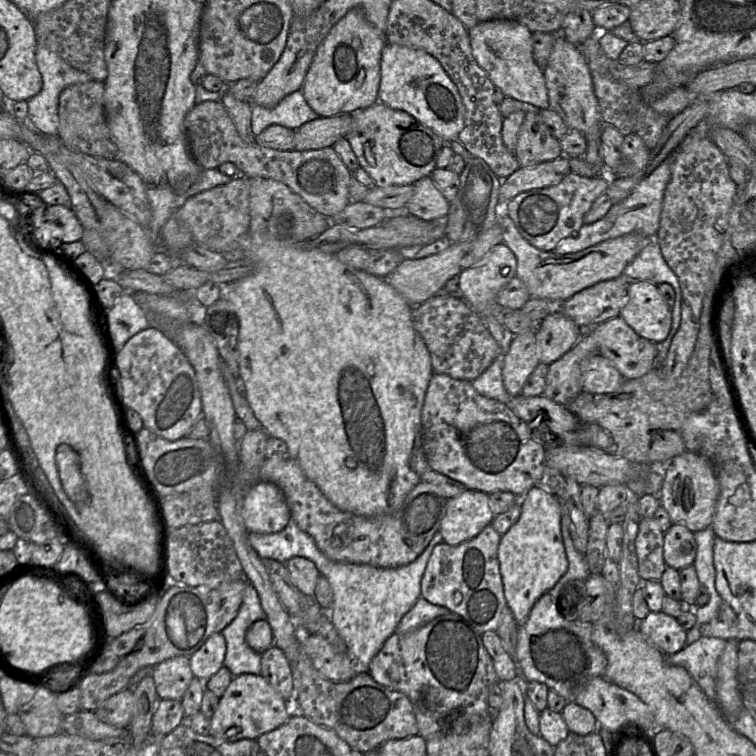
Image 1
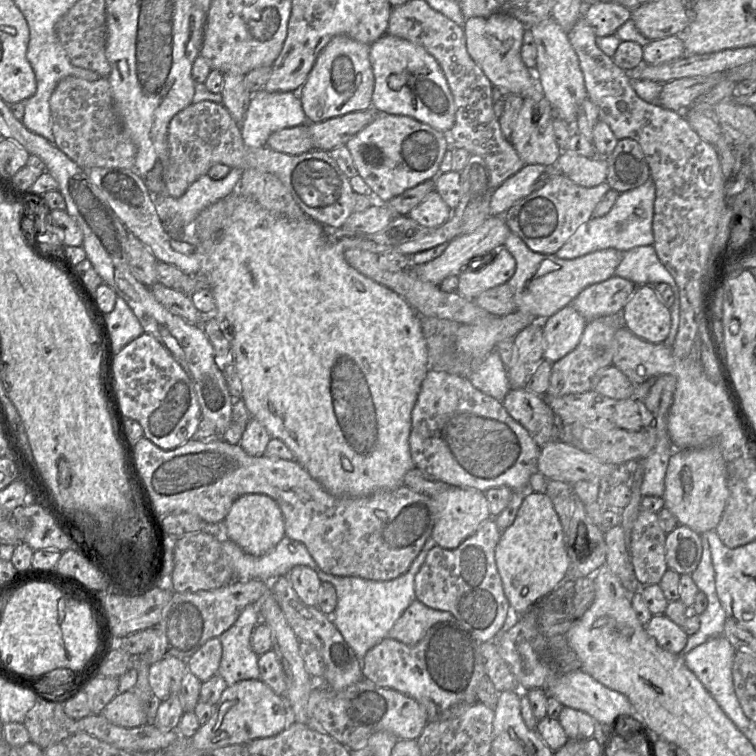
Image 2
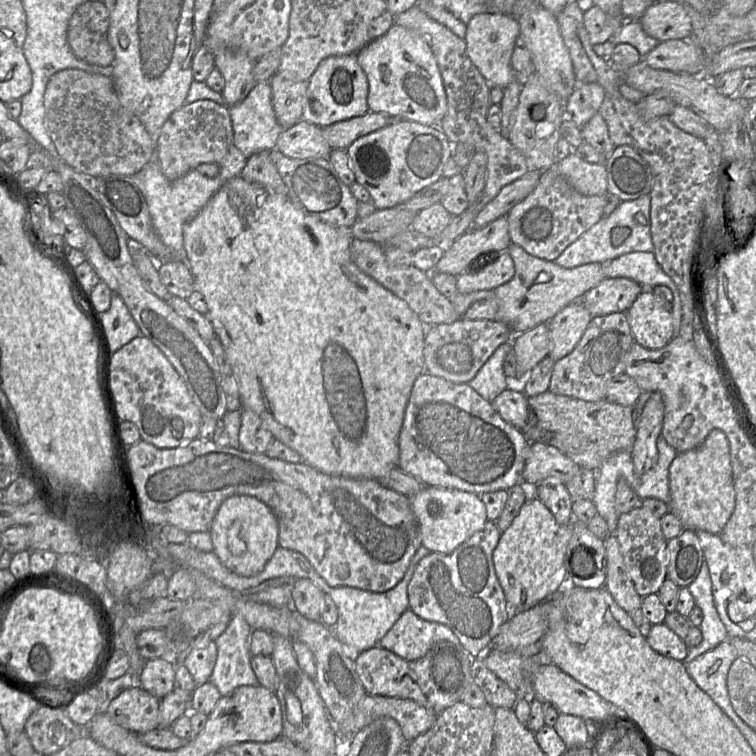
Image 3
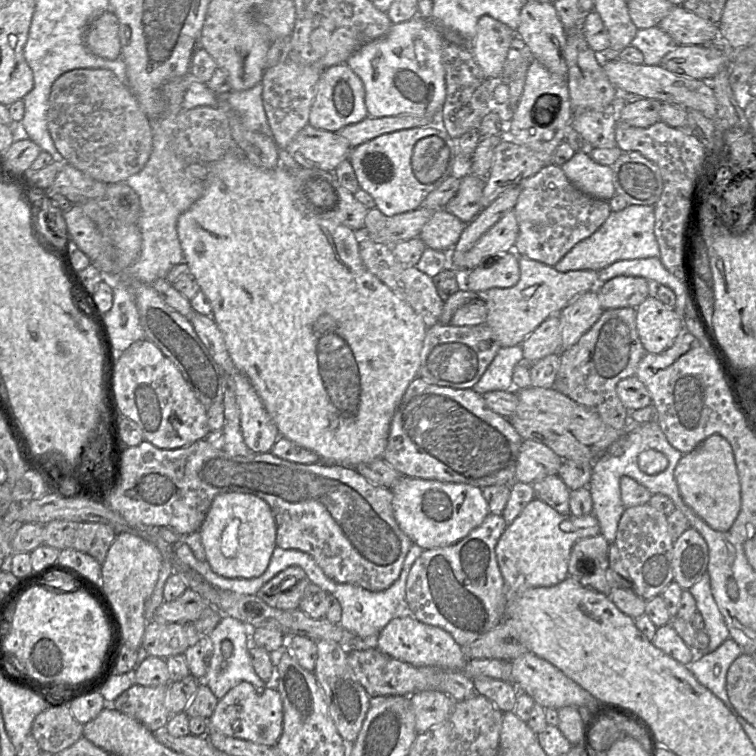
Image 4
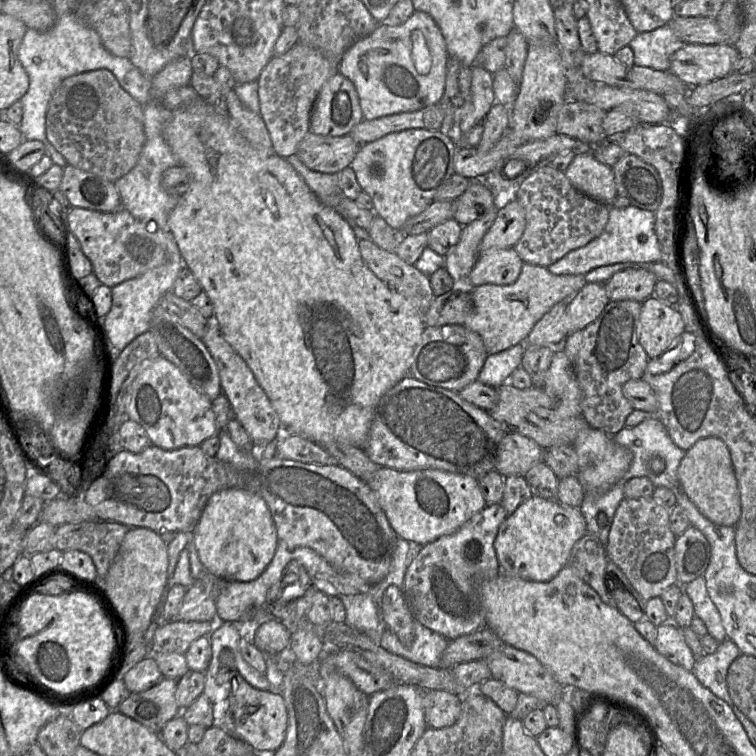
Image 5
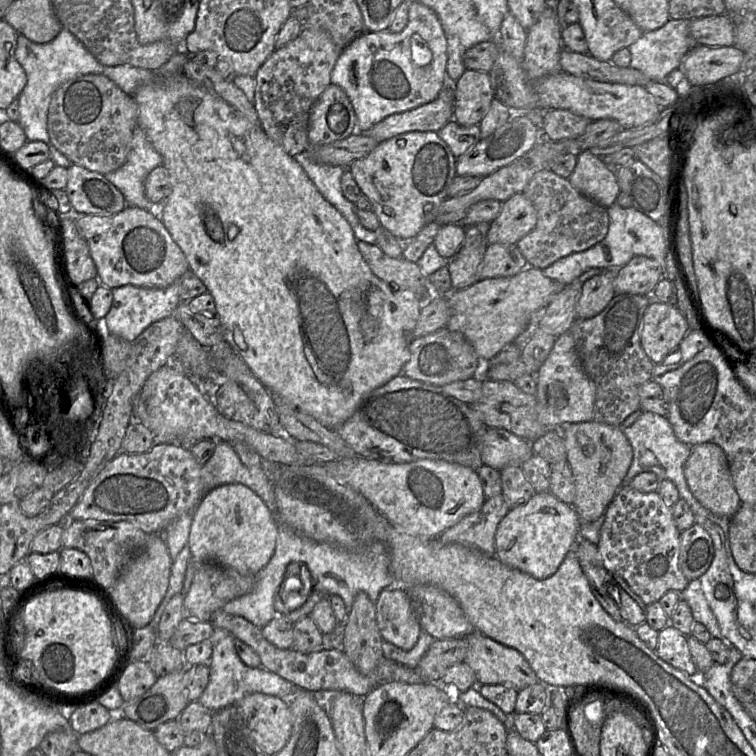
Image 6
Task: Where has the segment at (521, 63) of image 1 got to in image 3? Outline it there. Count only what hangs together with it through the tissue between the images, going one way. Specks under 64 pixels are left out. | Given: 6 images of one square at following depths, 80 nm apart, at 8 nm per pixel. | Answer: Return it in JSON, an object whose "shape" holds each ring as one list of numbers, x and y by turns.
{"shape":[[478,13,466,25,466,51,472,63,491,86,505,88,517,74,511,66,511,55,519,36,518,20,503,13]]}

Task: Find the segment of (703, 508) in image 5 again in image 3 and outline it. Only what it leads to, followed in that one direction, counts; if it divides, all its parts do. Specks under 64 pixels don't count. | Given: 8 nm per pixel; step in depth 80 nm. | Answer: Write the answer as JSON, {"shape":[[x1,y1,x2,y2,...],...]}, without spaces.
{"shape":[[713,429,698,447,677,453,669,468,670,512,673,512,684,528,703,530,719,535,735,508,735,490,732,475,729,442,719,429]]}

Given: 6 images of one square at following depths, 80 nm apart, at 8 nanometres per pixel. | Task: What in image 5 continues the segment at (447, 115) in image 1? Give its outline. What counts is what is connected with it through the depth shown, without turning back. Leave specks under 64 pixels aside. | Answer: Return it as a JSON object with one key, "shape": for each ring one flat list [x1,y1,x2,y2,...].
{"shape":[[415,10,401,25,380,23,371,34,357,40,342,56,337,71,353,82,363,120,372,120,385,115,416,111,439,103,445,89,448,57,446,42,437,23,428,13]]}

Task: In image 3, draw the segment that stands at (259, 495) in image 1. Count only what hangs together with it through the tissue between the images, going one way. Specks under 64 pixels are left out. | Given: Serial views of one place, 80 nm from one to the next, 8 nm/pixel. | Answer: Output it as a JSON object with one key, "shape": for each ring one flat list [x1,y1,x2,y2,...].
{"shape":[[235,495,220,505,209,530,213,549,220,562,231,572,251,577,263,570,278,547,279,527,272,510,248,495]]}

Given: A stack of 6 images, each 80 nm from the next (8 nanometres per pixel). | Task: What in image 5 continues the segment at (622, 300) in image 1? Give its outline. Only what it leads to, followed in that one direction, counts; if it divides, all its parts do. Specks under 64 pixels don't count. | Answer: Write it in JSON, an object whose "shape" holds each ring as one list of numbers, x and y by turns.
{"shape":[[626,268,605,282,610,301,634,300,642,303,653,295,656,276,645,268]]}

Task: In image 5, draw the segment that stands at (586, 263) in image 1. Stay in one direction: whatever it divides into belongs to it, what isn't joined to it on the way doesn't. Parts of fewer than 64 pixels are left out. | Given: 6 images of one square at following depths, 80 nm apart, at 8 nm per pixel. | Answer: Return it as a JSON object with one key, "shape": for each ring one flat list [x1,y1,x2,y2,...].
{"shape":[[524,263,513,284,469,287,474,310,462,325,480,335,488,355,499,353,517,344,525,344,535,324,555,304,568,301,586,283,583,274,555,275,546,267]]}

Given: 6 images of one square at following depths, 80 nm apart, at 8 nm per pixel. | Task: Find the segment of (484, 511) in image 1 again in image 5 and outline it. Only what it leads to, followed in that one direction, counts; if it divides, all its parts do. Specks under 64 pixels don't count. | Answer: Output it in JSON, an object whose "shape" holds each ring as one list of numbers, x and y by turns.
{"shape":[[379,467,366,483,377,494,379,504,398,537,421,546,454,533,487,505,477,479,444,470,403,472]]}

